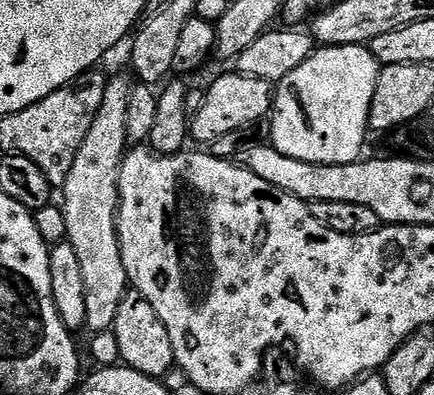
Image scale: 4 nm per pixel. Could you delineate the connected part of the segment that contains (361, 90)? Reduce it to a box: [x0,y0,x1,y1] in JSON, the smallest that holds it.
[270,46,380,164]

